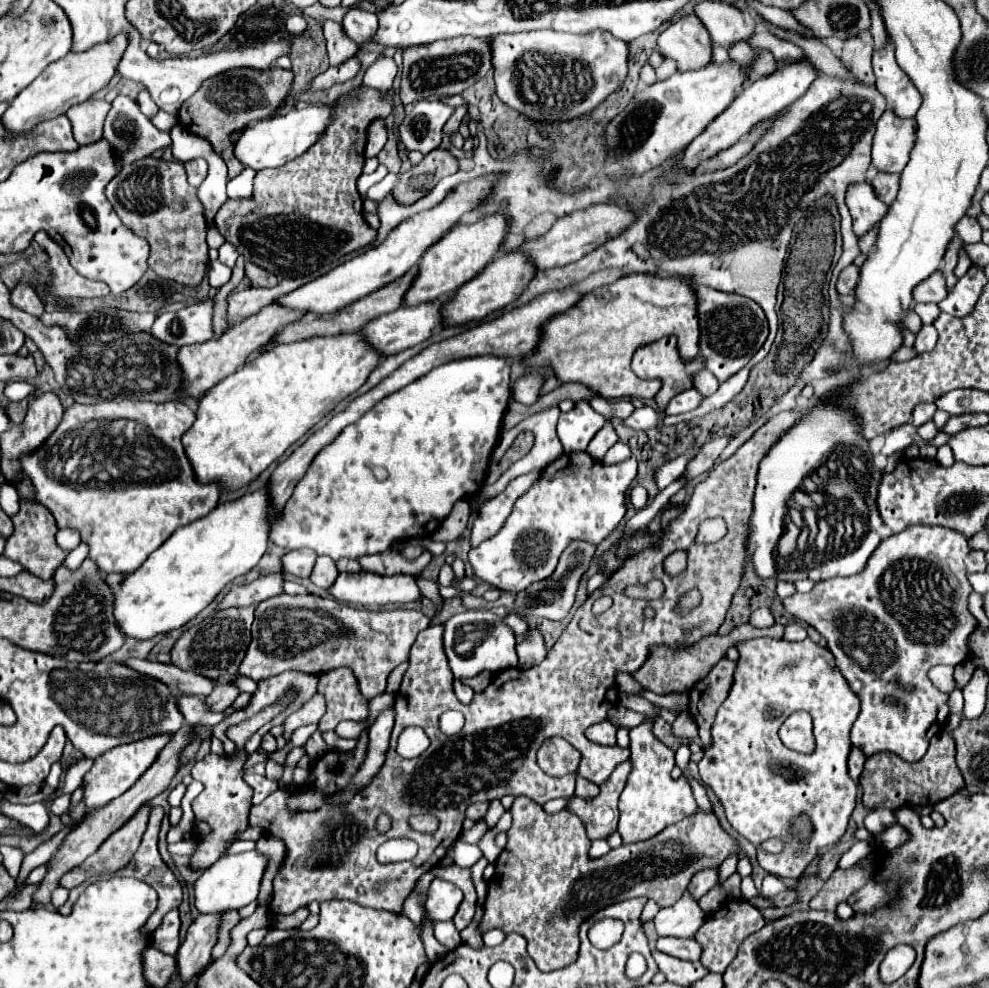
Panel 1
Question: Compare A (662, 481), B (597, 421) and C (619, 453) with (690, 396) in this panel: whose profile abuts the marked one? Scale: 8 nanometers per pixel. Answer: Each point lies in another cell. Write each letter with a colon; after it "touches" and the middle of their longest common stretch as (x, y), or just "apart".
A: apart
B: apart
C: apart

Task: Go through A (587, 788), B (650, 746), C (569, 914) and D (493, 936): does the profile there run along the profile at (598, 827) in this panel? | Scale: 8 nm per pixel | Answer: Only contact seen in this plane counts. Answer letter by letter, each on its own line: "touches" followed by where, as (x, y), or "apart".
A: touches (589, 797)
B: touches (621, 792)
C: touches (582, 822)
D: apart

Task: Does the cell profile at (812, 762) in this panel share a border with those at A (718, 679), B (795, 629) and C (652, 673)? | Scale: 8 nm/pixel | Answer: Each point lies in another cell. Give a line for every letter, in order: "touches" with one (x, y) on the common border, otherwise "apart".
A: touches (719, 706)
B: touches (794, 641)
C: touches (758, 637)

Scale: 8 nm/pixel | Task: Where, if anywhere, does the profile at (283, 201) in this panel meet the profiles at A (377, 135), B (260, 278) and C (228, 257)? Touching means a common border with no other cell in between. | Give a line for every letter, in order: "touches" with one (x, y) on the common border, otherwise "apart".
A: touches (367, 135)
B: touches (264, 268)
C: touches (233, 246)

